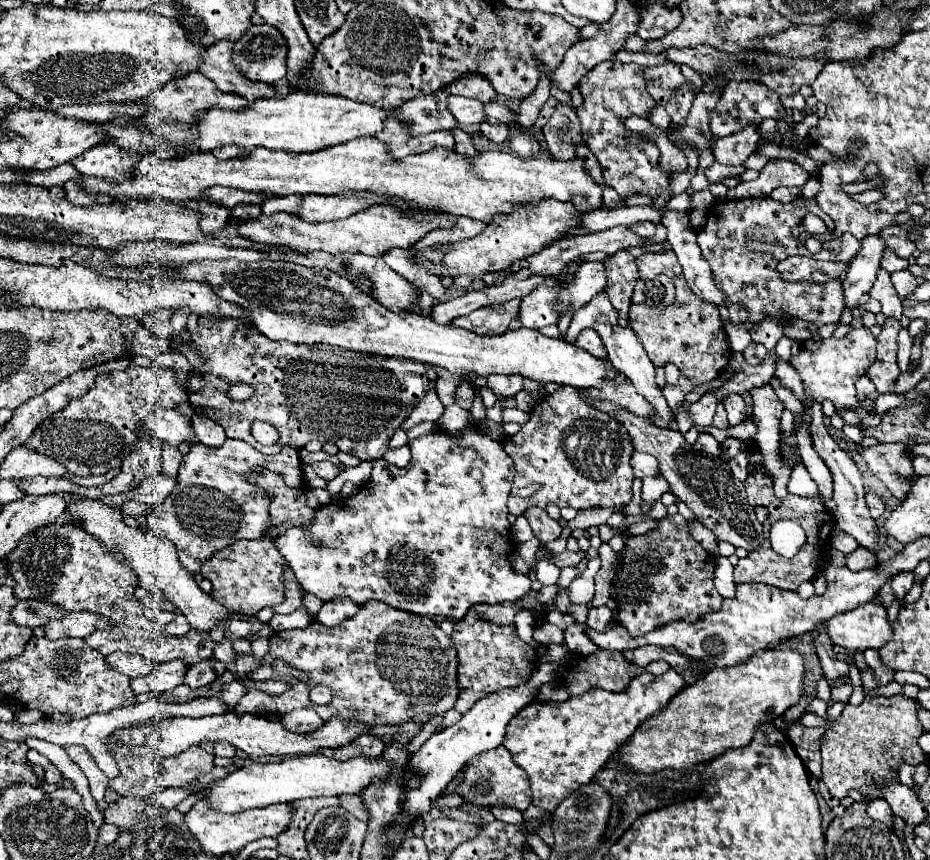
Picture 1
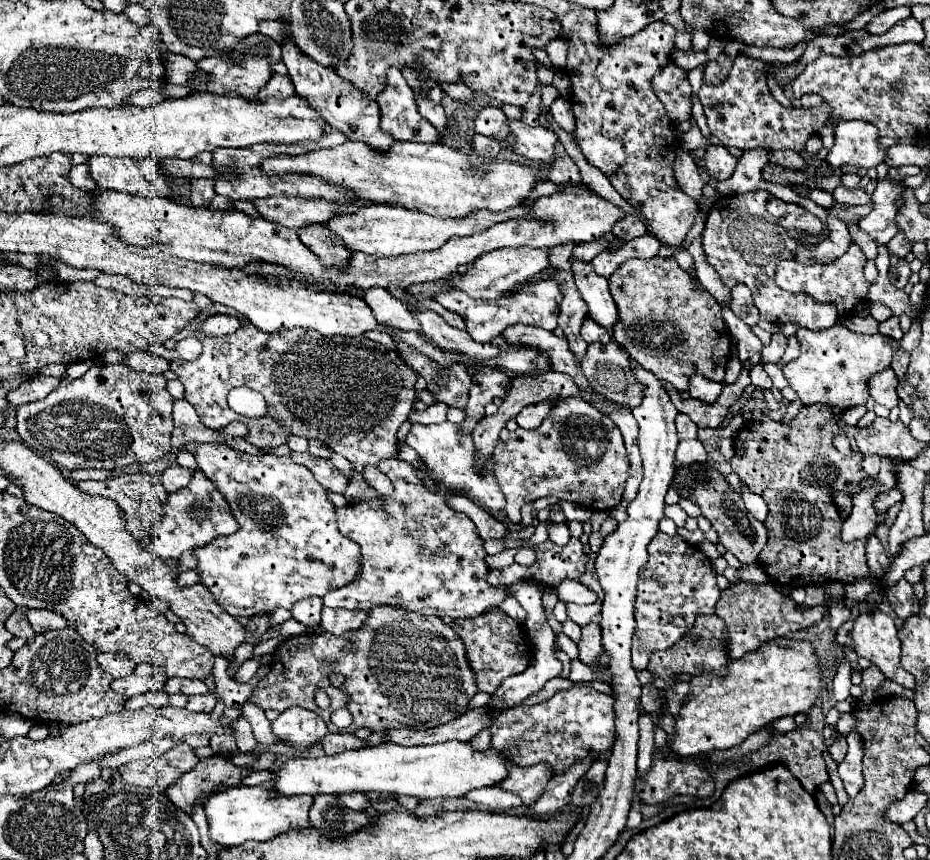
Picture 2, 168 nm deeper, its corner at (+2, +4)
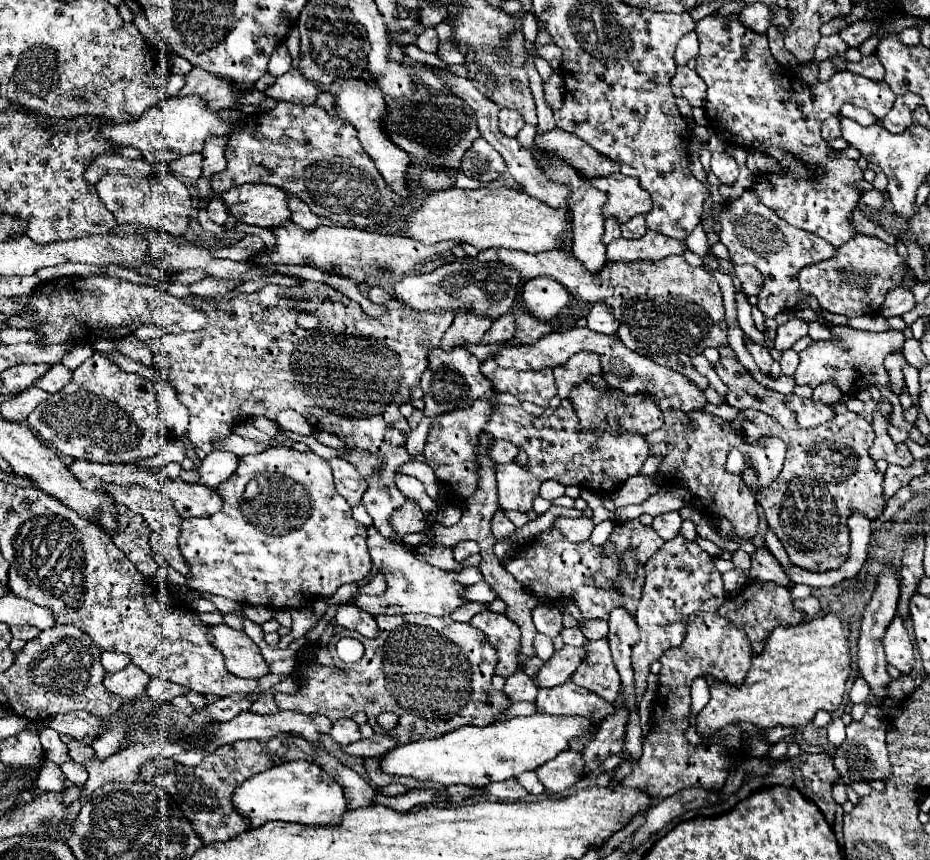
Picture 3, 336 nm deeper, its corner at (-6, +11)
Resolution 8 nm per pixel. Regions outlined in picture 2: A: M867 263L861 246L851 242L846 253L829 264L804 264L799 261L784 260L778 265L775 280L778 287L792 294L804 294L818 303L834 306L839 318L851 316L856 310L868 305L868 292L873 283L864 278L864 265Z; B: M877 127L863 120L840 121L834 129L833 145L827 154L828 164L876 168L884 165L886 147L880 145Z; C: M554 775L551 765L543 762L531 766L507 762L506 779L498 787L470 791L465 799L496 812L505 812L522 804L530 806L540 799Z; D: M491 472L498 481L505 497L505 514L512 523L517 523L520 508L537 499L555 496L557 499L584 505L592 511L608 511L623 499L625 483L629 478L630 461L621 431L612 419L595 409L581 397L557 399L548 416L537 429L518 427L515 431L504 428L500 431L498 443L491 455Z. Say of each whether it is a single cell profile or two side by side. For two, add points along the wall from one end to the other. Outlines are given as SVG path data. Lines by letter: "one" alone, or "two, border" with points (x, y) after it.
A: one
B: one
C: two, border (498, 787), (513, 792), (523, 803)
D: one

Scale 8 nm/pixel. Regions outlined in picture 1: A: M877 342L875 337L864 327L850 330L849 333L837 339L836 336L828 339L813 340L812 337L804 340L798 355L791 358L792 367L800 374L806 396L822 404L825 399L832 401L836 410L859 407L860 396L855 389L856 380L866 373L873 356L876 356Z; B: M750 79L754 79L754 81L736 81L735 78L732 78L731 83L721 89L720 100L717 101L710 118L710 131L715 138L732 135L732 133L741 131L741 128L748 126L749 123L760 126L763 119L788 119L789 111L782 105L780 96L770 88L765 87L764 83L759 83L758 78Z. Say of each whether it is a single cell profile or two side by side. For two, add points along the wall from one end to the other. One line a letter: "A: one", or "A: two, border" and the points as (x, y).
A: one
B: one

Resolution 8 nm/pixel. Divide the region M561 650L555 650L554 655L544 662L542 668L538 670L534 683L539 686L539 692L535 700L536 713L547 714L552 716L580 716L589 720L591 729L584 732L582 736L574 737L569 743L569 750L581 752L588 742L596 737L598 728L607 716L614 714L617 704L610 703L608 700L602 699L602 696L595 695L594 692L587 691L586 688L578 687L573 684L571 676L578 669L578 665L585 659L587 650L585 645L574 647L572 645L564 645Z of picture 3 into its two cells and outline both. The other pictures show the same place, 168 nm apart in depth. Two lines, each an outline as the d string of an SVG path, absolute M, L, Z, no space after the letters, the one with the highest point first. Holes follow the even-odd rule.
M585 645L563 647L561 650L555 650L554 655L544 662L542 668L536 673L533 681L539 688L552 688L566 683L585 659L587 654Z
M571 679L552 688L539 688L535 705L537 714L580 716L589 720L591 729L569 743L569 750L581 753L586 744L596 737L602 721L614 714L617 706L586 688L578 687Z

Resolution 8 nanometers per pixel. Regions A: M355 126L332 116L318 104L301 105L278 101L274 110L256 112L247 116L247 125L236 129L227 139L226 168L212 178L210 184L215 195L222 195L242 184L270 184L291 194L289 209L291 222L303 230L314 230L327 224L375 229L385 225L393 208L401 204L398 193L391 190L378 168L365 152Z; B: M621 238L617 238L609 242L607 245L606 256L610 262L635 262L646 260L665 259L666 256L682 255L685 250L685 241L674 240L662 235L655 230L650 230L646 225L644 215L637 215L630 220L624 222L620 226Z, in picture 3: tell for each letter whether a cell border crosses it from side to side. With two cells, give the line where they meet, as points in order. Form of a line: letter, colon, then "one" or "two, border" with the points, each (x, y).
A: two, border (291, 195), (296, 195), (315, 214), (321, 215), (326, 221)
B: two, border (648, 228), (640, 237), (634, 239), (621, 237)

